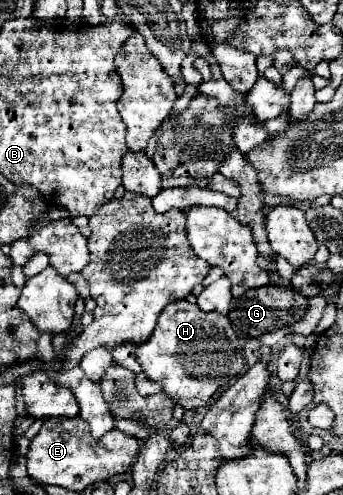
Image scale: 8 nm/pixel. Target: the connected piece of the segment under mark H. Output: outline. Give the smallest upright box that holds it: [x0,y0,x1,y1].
[136,300,244,410]

